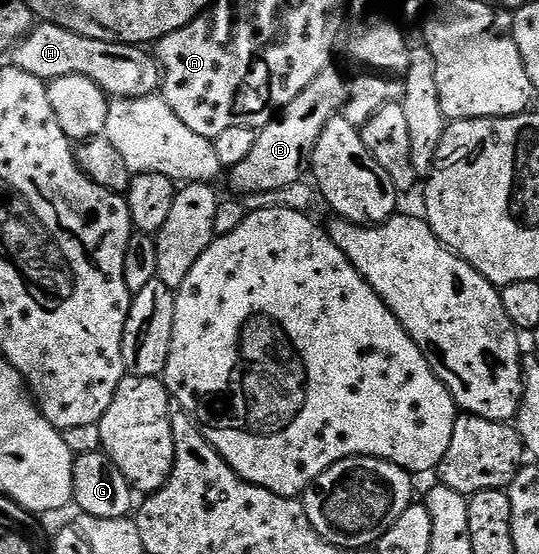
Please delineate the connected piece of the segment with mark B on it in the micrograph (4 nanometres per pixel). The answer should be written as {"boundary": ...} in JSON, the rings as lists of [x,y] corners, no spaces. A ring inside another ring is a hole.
{"boundary":[[[327,70],[295,98],[287,107],[277,113],[271,123],[257,132],[255,146],[247,158],[228,169],[230,193],[245,196],[261,196],[264,192],[280,192],[302,183],[304,174],[310,167],[313,151],[319,142],[319,134],[336,116],[342,115],[344,106],[349,101],[349,84],[339,73]]]}

